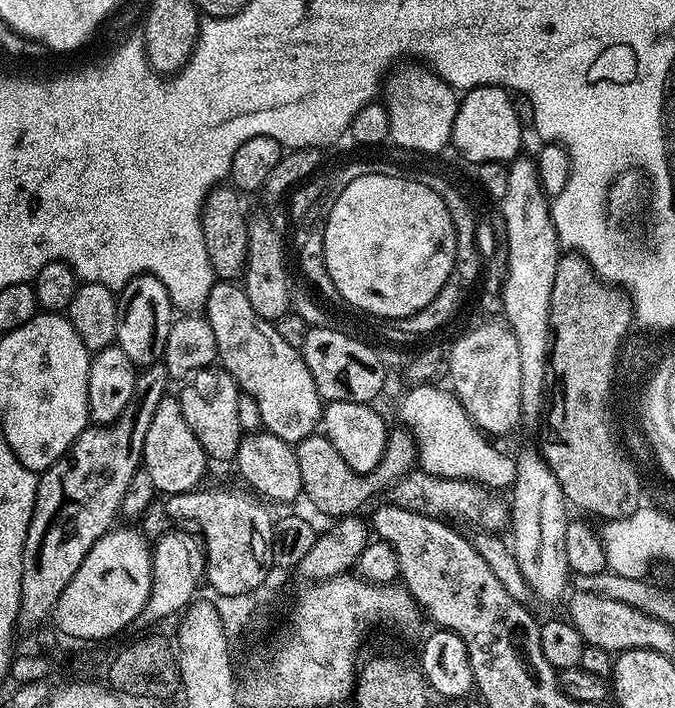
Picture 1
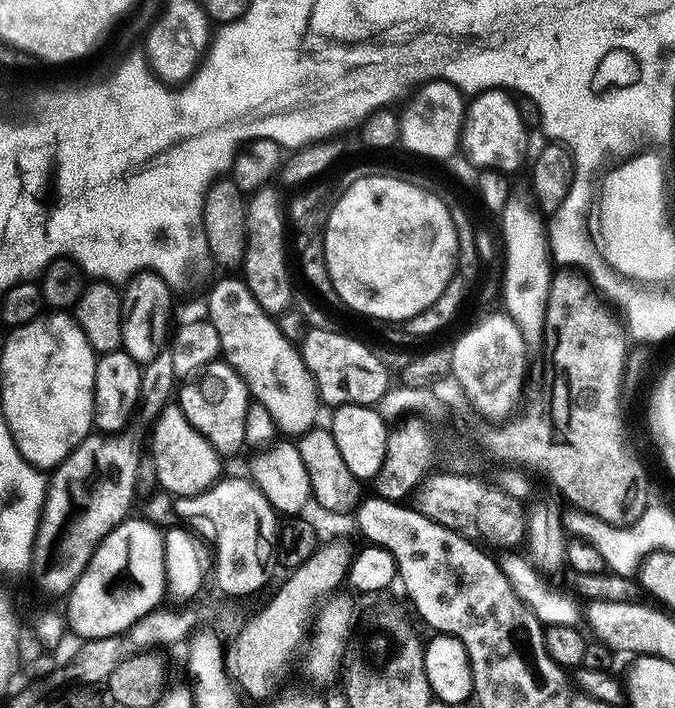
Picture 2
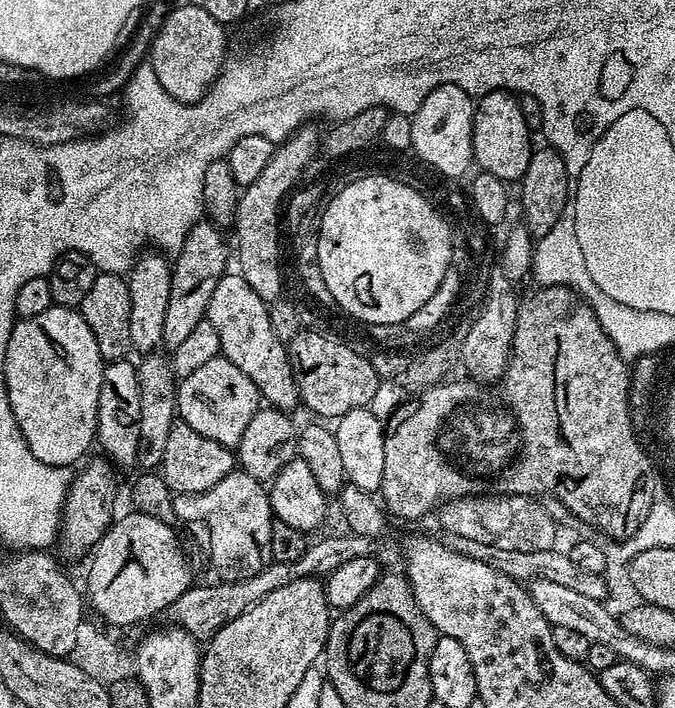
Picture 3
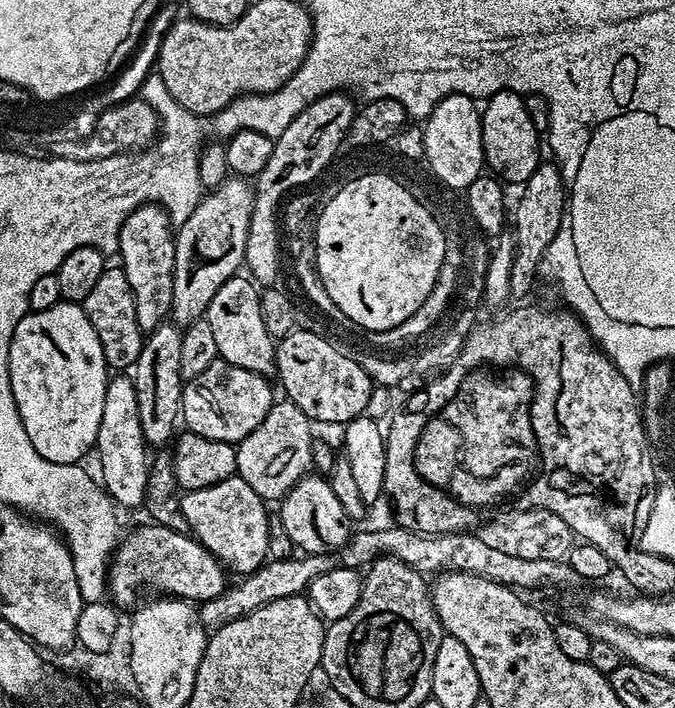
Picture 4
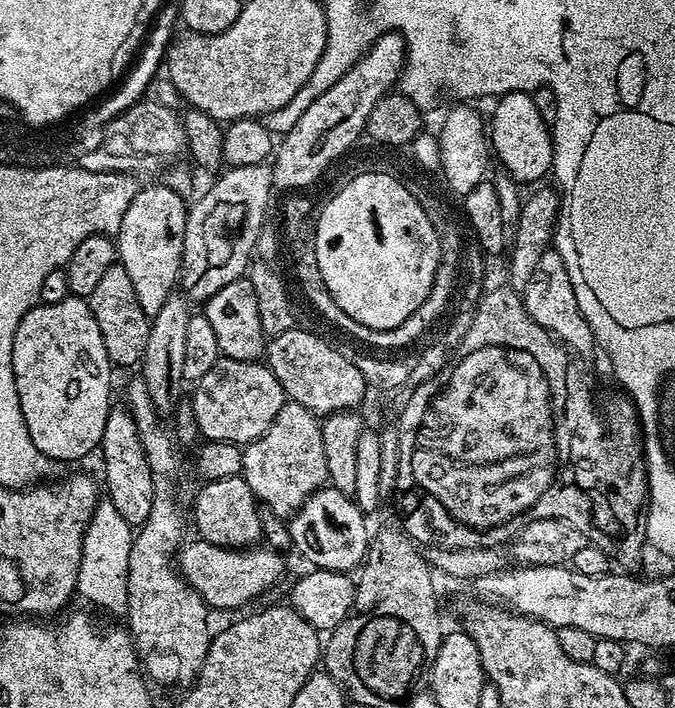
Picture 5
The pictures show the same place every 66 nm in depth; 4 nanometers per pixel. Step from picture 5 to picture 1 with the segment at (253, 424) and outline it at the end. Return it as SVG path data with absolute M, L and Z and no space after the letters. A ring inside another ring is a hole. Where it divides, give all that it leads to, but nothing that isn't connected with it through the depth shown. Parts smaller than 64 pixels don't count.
M213 366L197 372L181 388L184 389L178 392L178 399L182 418L186 418L186 426L190 426L190 430L194 430L194 438L198 438L198 442L207 454L209 461L235 461L242 435L238 416L238 406L242 393L239 386L236 385L235 378L223 368Z

